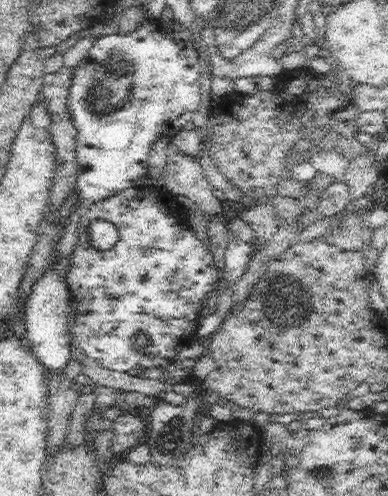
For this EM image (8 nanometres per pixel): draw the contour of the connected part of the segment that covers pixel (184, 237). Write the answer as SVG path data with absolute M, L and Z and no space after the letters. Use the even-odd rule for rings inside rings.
M145 184L124 189L113 194L108 200L99 202L83 218L80 244L73 254L72 266L68 273L71 300L75 301L79 313L71 326L76 346L110 370L128 372L138 366L146 369L146 352L152 342L152 366L173 364L182 350L198 340L196 328L200 322L199 304L215 286L216 279L213 255L197 239L190 229L187 209L175 196L160 193L156 186ZM98 221L110 222L118 230L118 240L112 248L100 250L91 241L91 226ZM138 336L144 336L148 344L144 350L133 346Z

